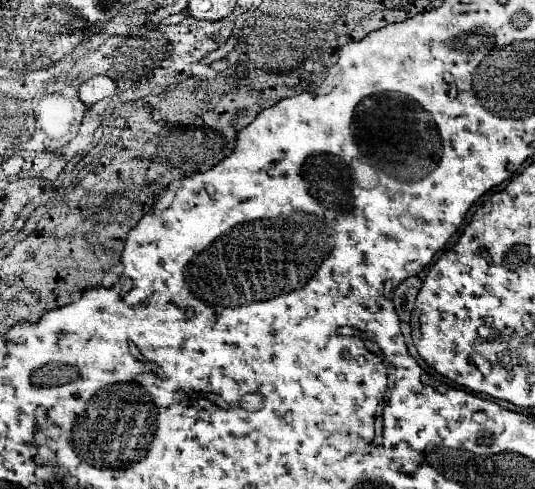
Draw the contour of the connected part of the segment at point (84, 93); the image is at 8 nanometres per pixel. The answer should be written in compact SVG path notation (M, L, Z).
M93 76L79 88L79 98L87 106L93 106L95 102L109 98L117 92L117 84L107 76Z

